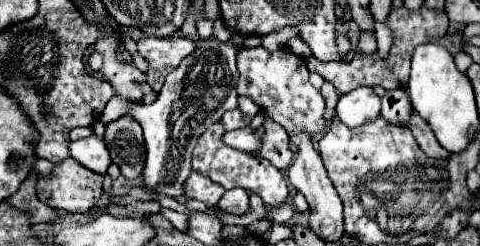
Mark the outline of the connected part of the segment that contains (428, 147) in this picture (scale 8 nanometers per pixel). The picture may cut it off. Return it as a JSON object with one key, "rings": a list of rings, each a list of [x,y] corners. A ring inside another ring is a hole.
{"rings":[[[412,112],[412,118],[410,118],[410,128],[414,130],[414,136],[418,140],[418,146],[422,148],[422,152],[426,156],[430,156],[430,158],[444,158],[444,160],[450,156],[450,152],[444,150],[438,144],[438,140],[434,138],[430,126],[426,122],[422,122],[422,118],[418,118],[418,114],[414,114],[414,112]]]}

